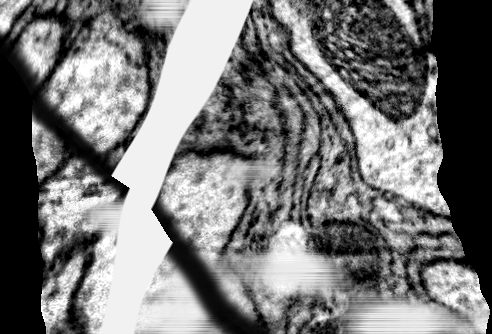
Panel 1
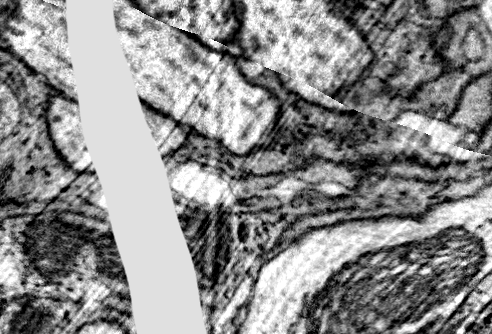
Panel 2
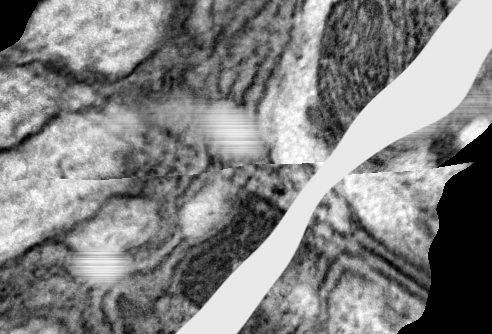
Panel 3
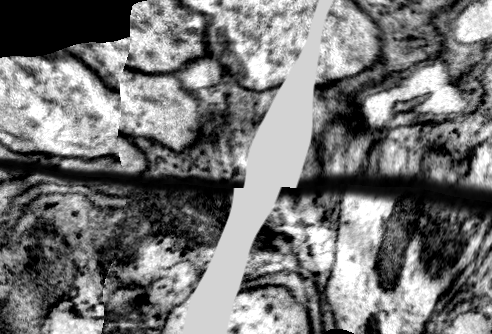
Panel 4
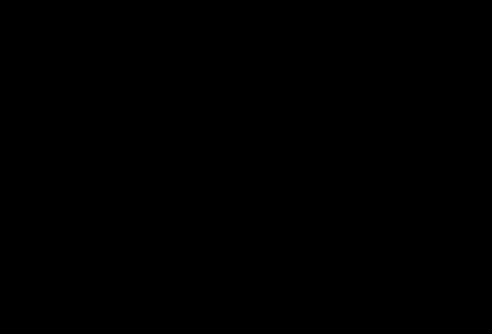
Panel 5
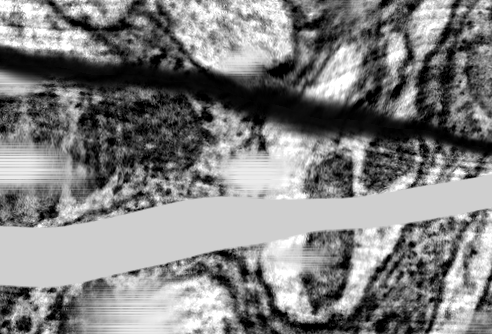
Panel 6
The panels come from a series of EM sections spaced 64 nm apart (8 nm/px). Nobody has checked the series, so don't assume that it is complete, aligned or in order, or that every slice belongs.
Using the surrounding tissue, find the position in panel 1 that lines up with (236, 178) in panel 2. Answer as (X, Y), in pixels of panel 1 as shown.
(264, 215)

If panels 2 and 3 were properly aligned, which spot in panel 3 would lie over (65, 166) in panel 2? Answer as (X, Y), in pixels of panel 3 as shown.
(147, 253)

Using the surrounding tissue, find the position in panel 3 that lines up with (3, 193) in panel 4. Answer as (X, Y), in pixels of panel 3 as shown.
(77, 326)

